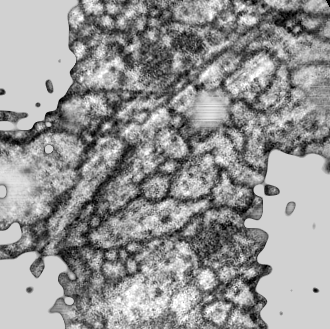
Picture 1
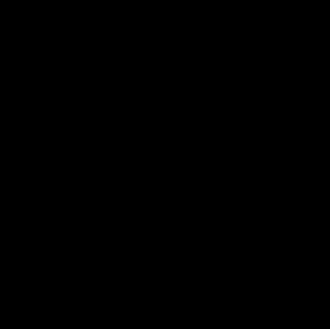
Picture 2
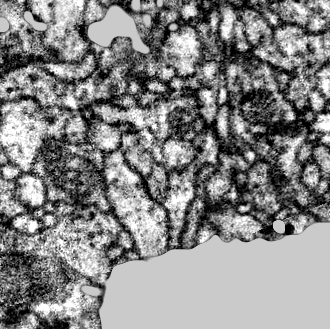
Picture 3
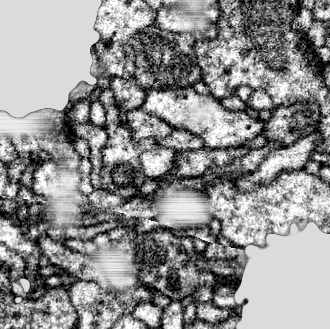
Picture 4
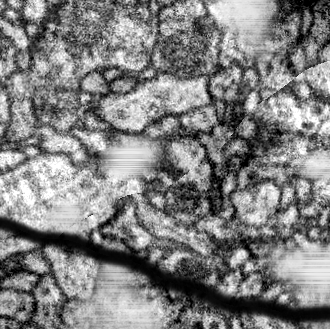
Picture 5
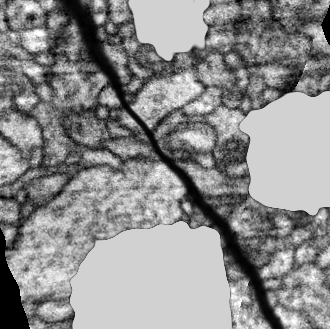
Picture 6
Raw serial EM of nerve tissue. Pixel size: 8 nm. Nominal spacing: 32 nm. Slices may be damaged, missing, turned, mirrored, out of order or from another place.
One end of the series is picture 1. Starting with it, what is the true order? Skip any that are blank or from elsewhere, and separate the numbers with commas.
1, 3, 4, 5, 6

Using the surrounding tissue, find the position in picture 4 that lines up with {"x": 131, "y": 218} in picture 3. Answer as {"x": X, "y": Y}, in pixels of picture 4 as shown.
{"x": 215, "y": 113}

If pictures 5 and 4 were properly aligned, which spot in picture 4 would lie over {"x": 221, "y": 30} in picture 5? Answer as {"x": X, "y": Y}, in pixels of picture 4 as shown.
{"x": 134, "y": 43}

